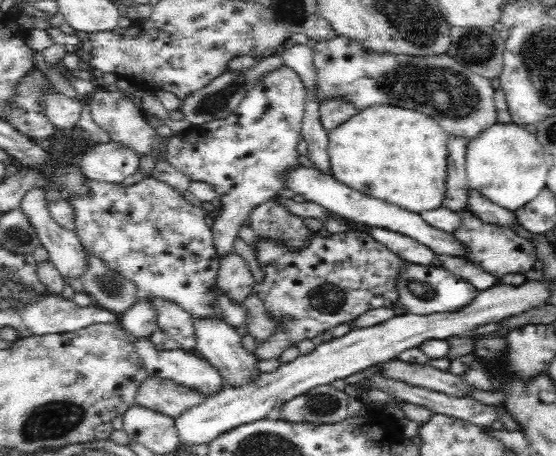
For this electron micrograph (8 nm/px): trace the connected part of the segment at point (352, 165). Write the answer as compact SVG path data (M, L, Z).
M393 105L367 107L328 132L331 175L345 186L408 212L437 210L447 192L448 141L439 123L419 111Z

